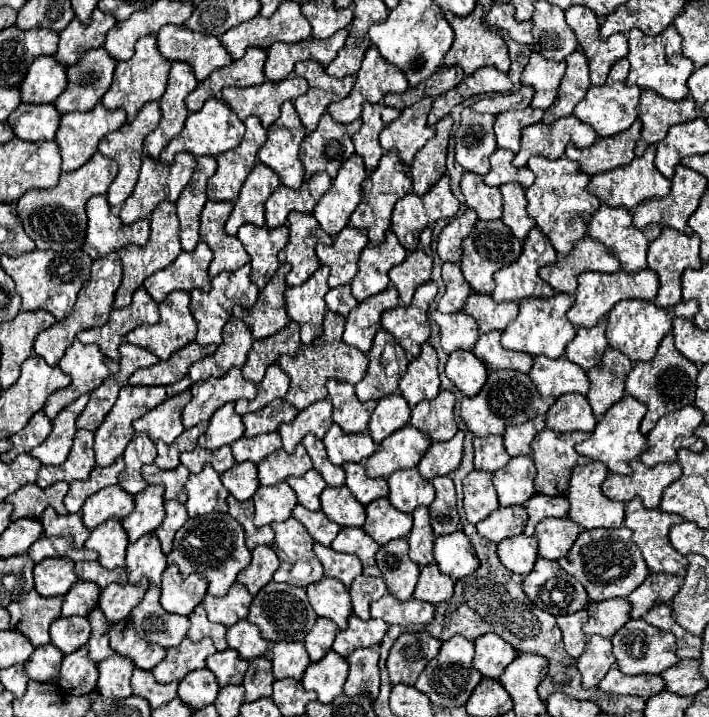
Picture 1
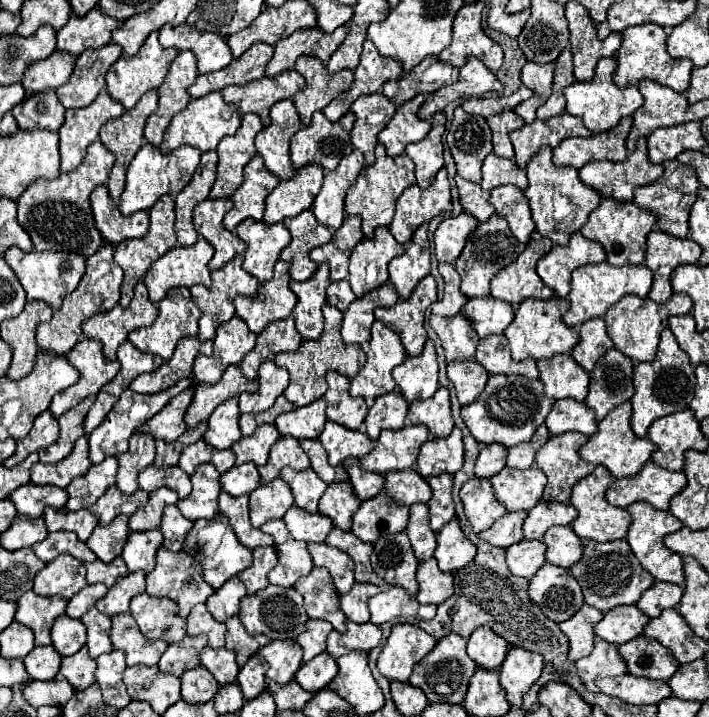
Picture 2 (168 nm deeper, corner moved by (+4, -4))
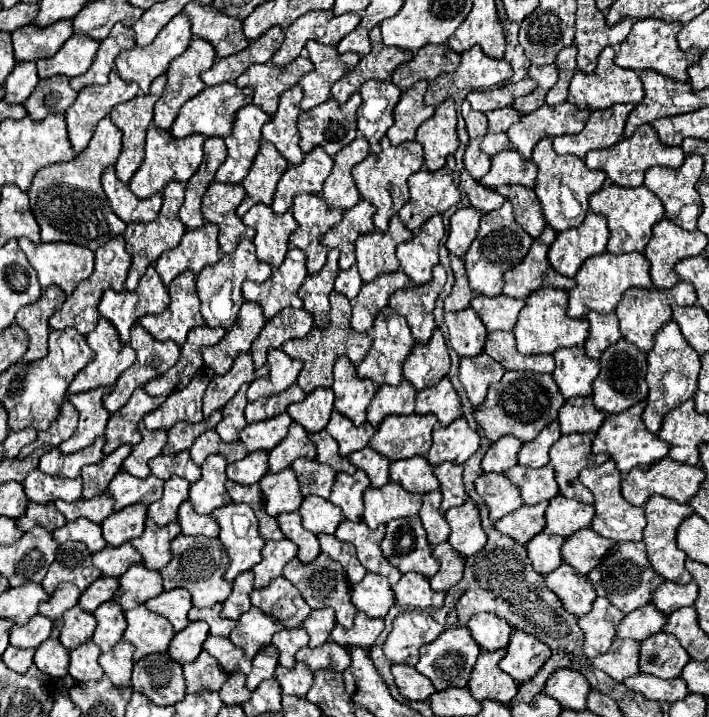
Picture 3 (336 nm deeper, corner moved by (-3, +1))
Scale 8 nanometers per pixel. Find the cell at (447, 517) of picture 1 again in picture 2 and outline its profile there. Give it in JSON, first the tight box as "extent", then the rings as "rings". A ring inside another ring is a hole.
{"extent":[427,474,455,532],"rings":[[[441,474],[441,476],[429,478],[427,482],[433,490],[433,498],[429,500],[429,522],[431,522],[433,532],[439,532],[449,520],[455,518],[455,508],[453,508],[453,498],[451,498],[453,476]]]}

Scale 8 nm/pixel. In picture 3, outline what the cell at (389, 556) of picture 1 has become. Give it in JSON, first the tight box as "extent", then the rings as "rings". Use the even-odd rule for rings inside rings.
{"extent":[380,517,438,579],"rings":[[[406,517],[406,519],[390,521],[386,525],[386,535],[380,541],[380,549],[382,549],[384,557],[392,563],[392,567],[396,567],[400,573],[416,571],[416,573],[424,575],[426,579],[430,579],[438,571],[438,561],[432,557],[432,549],[426,541],[426,531],[424,531],[418,517]]]}

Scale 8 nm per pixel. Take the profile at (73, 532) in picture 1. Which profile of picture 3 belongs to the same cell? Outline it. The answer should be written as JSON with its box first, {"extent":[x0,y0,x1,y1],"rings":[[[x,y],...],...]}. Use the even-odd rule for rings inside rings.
{"extent":[54,495,114,523],"rings":[[[98,495],[98,497],[92,497],[92,499],[78,499],[78,501],[54,501],[56,509],[66,515],[68,521],[76,519],[76,517],[86,517],[90,519],[92,523],[102,523],[104,519],[108,519],[108,515],[114,513],[112,509],[112,499],[108,495]]]}

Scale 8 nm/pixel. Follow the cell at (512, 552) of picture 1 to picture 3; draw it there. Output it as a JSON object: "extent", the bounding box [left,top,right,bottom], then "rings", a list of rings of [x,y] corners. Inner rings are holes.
{"extent":[528,533,564,575],"rings":[[[538,533],[534,535],[528,543],[528,559],[532,561],[534,571],[546,575],[548,571],[554,571],[562,559],[560,559],[560,545],[564,543],[564,537],[558,535],[548,535],[548,533]]]}

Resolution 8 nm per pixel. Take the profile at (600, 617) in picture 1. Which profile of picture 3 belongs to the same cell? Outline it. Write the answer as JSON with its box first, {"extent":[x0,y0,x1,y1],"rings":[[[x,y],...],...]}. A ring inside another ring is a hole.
{"extent":[616,603,666,641],"rings":[[[648,603],[622,617],[622,621],[616,625],[616,637],[620,637],[620,639],[630,637],[630,639],[642,641],[642,639],[662,631],[664,623],[666,623],[666,615],[660,613],[652,603]]]}

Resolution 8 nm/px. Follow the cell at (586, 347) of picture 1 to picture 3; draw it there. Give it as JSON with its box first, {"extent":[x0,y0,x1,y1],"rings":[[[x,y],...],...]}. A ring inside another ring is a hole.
{"extent":[584,311,620,361],"rings":[[[590,311],[586,317],[590,321],[590,335],[586,339],[584,351],[590,359],[598,361],[600,353],[620,339],[618,317],[614,313],[602,315],[602,313],[596,313],[596,311]]]}

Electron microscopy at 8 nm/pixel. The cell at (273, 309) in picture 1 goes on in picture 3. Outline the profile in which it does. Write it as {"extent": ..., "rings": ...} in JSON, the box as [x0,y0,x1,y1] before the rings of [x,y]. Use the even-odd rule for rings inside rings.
{"extent":[244,249,306,319],"rings":[[[290,249],[284,263],[272,271],[270,279],[264,283],[244,283],[244,299],[256,301],[262,307],[266,319],[272,319],[284,307],[302,307],[298,289],[306,279],[306,257],[300,249]]]}

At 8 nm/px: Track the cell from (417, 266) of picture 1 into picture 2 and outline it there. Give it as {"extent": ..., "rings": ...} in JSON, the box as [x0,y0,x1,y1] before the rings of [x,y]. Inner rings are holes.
{"extent":[389,224,431,300],"rings":[[[421,224],[413,238],[409,240],[411,246],[397,256],[389,264],[391,282],[397,288],[397,294],[407,300],[421,278],[431,272],[431,254],[429,254],[429,238],[427,238],[427,224]]]}

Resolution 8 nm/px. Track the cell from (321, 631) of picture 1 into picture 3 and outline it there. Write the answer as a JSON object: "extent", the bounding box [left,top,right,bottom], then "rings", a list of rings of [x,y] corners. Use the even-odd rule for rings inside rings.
{"extent":[304,609,336,649],"rings":[[[316,609],[308,615],[308,619],[304,619],[304,629],[308,631],[310,635],[310,643],[308,647],[314,649],[314,647],[320,647],[328,641],[332,629],[334,629],[336,621],[334,621],[334,611],[332,609]]]}

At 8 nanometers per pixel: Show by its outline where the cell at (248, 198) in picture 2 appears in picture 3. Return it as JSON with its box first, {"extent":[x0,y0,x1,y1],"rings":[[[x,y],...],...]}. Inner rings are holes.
{"extent":[236,141,288,217],"rings":[[[264,141],[250,167],[250,173],[242,181],[242,187],[246,189],[246,197],[236,211],[238,217],[242,217],[256,203],[270,205],[276,183],[286,169],[288,169],[288,161],[276,151],[276,147],[272,147],[272,143]]]}

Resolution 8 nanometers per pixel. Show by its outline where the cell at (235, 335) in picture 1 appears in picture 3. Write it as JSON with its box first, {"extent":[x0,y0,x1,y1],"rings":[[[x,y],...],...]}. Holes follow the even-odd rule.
{"extent":[202,301,266,375],"rings":[[[246,301],[240,307],[234,327],[222,337],[222,341],[218,345],[204,347],[202,351],[204,363],[210,369],[214,369],[214,373],[220,373],[220,375],[226,373],[232,367],[232,361],[240,353],[250,353],[250,347],[254,339],[260,335],[264,325],[266,325],[266,319],[262,315],[260,305]]]}

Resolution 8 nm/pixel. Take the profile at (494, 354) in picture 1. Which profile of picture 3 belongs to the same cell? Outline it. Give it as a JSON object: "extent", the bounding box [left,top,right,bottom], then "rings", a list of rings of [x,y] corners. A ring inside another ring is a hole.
{"extent":[484,331,554,373],"rings":[[[494,331],[488,335],[484,351],[496,359],[506,371],[540,371],[552,373],[554,371],[554,357],[552,355],[520,355],[516,349],[514,333]]]}

